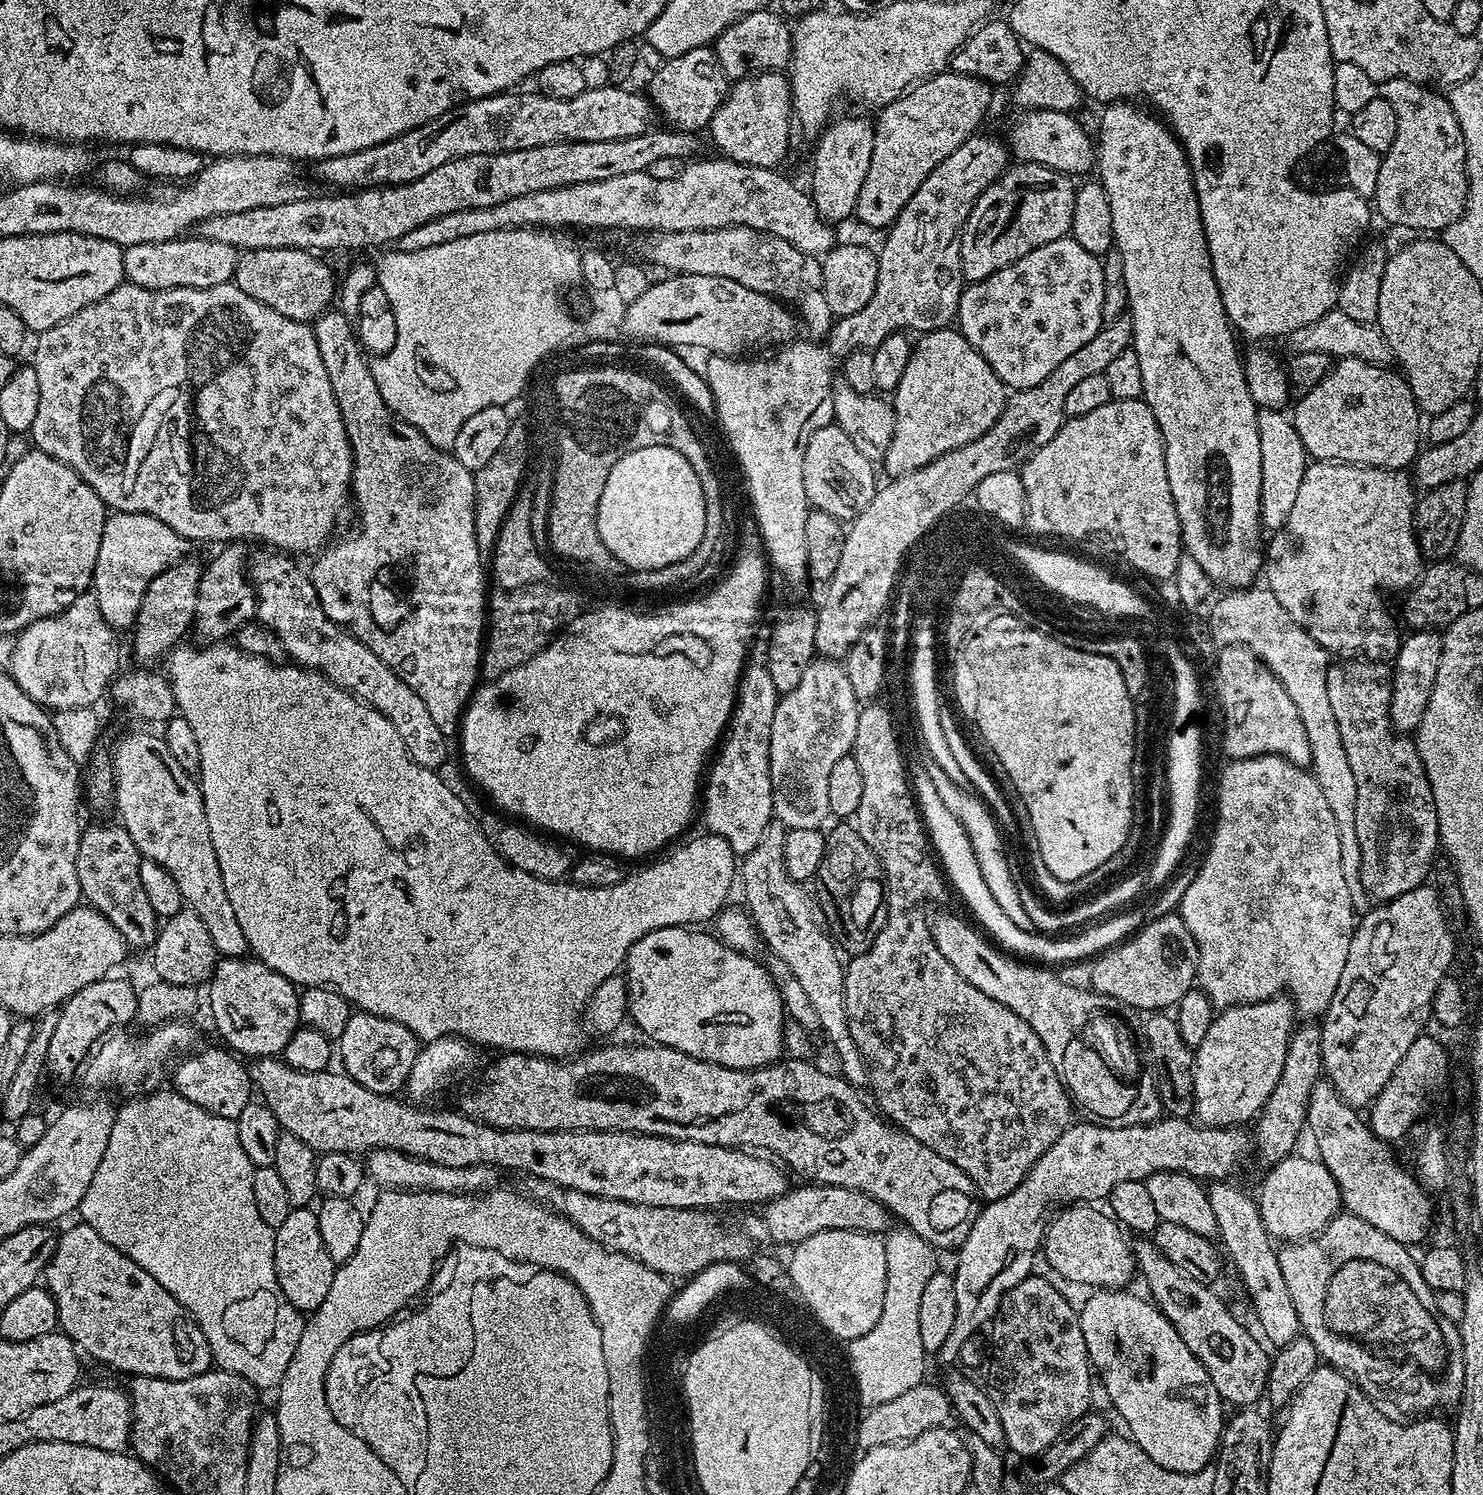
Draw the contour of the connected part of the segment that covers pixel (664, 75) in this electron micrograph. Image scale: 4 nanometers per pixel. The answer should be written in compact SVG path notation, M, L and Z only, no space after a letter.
M708 46L695 48L681 56L665 59L661 64L653 71L646 89L646 96L659 119L661 116L665 125L682 132L696 134L700 132L699 128L707 129L730 87L723 68L716 63L715 51Z

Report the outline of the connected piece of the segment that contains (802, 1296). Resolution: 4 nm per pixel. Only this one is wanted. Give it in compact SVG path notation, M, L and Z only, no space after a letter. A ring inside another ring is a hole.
M819 1232L791 1249L792 1261L786 1267L797 1287L799 1299L816 1308L818 1320L831 1335L840 1332L842 1338L855 1338L859 1332L872 1329L872 1320L879 1316L880 1280L884 1277L886 1250L879 1235L867 1232ZM832 1268L840 1276L832 1277Z

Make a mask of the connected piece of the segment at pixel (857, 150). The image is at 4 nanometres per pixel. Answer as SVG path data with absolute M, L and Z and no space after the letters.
M844 116L833 119L823 132L819 133L816 144L816 153L812 156L812 188L810 195L812 205L816 207L816 213L821 220L829 225L836 226L839 220L851 217L856 211L858 194L862 190L862 182L866 182L866 170L870 168L870 154L874 150L874 124L871 119L863 120L860 116Z

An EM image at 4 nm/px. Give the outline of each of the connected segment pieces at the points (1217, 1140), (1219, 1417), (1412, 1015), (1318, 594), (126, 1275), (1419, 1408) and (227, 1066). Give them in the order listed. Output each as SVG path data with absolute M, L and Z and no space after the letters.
M1175 1114L1165 1115L1165 1120L1156 1120L1153 1124L1132 1124L1129 1128L1103 1128L1103 1123L1090 1122L1094 1124L1077 1124L1073 1123L1058 1139L1053 1142L1048 1150L1040 1158L1038 1158L1036 1164L1031 1170L1029 1170L1027 1176L1024 1177L1024 1181L1010 1194L1004 1195L1000 1199L989 1201L984 1207L986 1207L978 1216L973 1217L971 1224L969 1225L969 1232L965 1238L961 1241L958 1248L958 1264L956 1266L956 1272L953 1273L953 1280L955 1282L955 1301L957 1303L957 1309L955 1310L954 1318L954 1330L950 1330L949 1337L943 1342L942 1346L936 1353L936 1358L944 1364L953 1364L959 1359L961 1354L961 1348L969 1341L974 1335L977 1335L982 1326L987 1327L994 1319L996 1312L999 1308L1002 1298L1010 1290L1014 1290L1014 1286L1018 1286L1018 1282L1022 1282L1026 1277L1033 1275L1034 1268L1032 1263L1035 1262L1036 1256L1038 1260L1038 1253L1041 1251L1044 1243L1045 1235L1048 1231L1050 1221L1053 1219L1054 1214L1059 1213L1061 1210L1067 1209L1069 1206L1079 1205L1081 1202L1096 1202L1092 1200L1103 1201L1114 1190L1114 1186L1118 1186L1120 1182L1130 1182L1131 1180L1143 1180L1147 1181L1149 1176L1155 1175L1156 1172L1184 1172L1187 1176L1194 1176L1201 1182L1215 1182L1215 1181L1227 1181L1231 1172L1239 1166L1244 1160L1244 1155L1250 1152L1250 1140L1243 1136L1239 1127L1233 1126L1230 1128L1210 1128L1207 1126L1201 1126L1199 1123L1191 1122L1187 1119L1181 1118Z
M1096 1290L1091 1293L1092 1297L1085 1302L1084 1309L1082 1307L1079 1309L1080 1325L1082 1326L1082 1334L1086 1338L1086 1350L1091 1367L1094 1369L1099 1383L1100 1380L1104 1383L1104 1392L1112 1399L1117 1414L1124 1419L1124 1424L1128 1427L1127 1435L1149 1455L1153 1462L1169 1472L1200 1472L1203 1468L1209 1467L1217 1455L1220 1439L1224 1435L1226 1425L1225 1401L1220 1399L1218 1390L1214 1386L1210 1374L1202 1366L1202 1362L1198 1362L1198 1358L1194 1358L1194 1354L1190 1354L1190 1346L1186 1346L1186 1342L1182 1342L1182 1338L1178 1338L1178 1330L1174 1330L1174 1326L1166 1319L1164 1313L1155 1304L1145 1299L1143 1295L1141 1295L1142 1297L1131 1296L1130 1293L1131 1291L1128 1290Z
M1421 886L1393 900L1377 903L1373 912L1359 917L1338 990L1334 990L1334 998L1322 1017L1323 1075L1351 1108L1367 1109L1386 1082L1390 1082L1406 1050L1410 1050L1425 1031L1424 1023L1429 1023L1432 1015L1436 988L1449 975L1451 968L1448 967L1456 960L1456 936L1448 925L1439 894L1428 887Z
M1317 460L1315 462L1309 463L1304 472L1304 477L1302 478L1302 482L1300 487L1298 487L1298 496L1294 501L1294 506L1290 509L1289 517L1286 518L1285 524L1281 526L1276 531L1271 533L1272 541L1267 541L1266 544L1266 576L1268 572L1268 580L1266 580L1266 586L1269 590L1274 594L1274 598L1278 598L1278 602L1282 606L1282 610L1286 613L1289 618L1292 619L1295 624L1298 626L1302 626L1306 629L1306 631L1310 634L1310 638L1314 638L1314 642L1318 642L1318 646L1322 646L1325 652L1329 654L1335 654L1335 652L1340 652L1336 654L1355 654L1360 658L1367 658L1370 660L1379 660L1383 661L1385 658L1391 657L1393 653L1395 653L1396 649L1399 648L1400 642L1402 639L1401 633L1396 633L1396 624L1392 621L1392 616L1388 613L1388 604L1384 601L1384 595L1387 592L1400 592L1403 593L1405 590L1411 589L1412 585L1416 583L1417 580L1420 579L1422 575L1422 557L1420 555L1420 547L1418 546L1418 542L1416 541L1416 535L1414 534L1414 530L1412 529L1412 510L1414 507L1414 495L1412 496L1412 488L1413 485L1410 483L1408 485L1408 480L1404 477L1405 473L1400 470L1389 470L1387 468L1367 468L1364 464L1341 464L1334 460Z
M77 1222L69 1232L59 1233L56 1251L46 1265L46 1287L56 1303L59 1331L72 1338L72 1343L85 1357L93 1356L108 1368L128 1372L129 1377L151 1376L154 1380L185 1380L209 1371L214 1357L206 1334L197 1326L181 1304L142 1266L119 1252L98 1230Z
M1312 1238L1305 1239L1303 1243L1288 1242L1279 1249L1279 1260L1281 1264L1282 1277L1286 1280L1286 1286L1289 1287L1290 1298L1297 1310L1297 1316L1300 1319L1300 1327L1303 1335L1308 1337L1310 1342L1318 1350L1321 1361L1325 1365L1331 1366L1349 1377L1352 1383L1357 1384L1368 1396L1377 1401L1385 1400L1392 1408L1397 1408L1400 1412L1412 1412L1408 1414L1432 1414L1435 1408L1451 1408L1456 1410L1460 1407L1460 1400L1463 1398L1464 1388L1464 1364L1463 1364L1463 1346L1459 1331L1445 1326L1434 1315L1433 1309L1428 1308L1420 1301L1419 1291L1416 1288L1406 1286L1394 1270L1382 1266L1373 1260L1350 1260L1345 1259L1346 1272L1360 1270L1364 1274L1364 1286L1362 1288L1362 1300L1350 1300L1350 1304L1362 1304L1366 1306L1366 1300L1382 1298L1382 1304L1386 1304L1386 1314L1384 1310L1378 1310L1380 1314L1374 1314L1378 1320L1388 1318L1390 1312L1406 1312L1406 1316L1416 1316L1416 1330L1422 1334L1418 1342L1422 1342L1416 1348L1404 1348L1408 1364L1412 1366L1392 1366L1390 1360L1386 1360L1380 1354L1380 1366L1376 1360L1376 1354L1370 1354L1368 1350L1360 1348L1346 1348L1340 1340L1328 1336L1324 1324L1322 1324L1322 1314L1326 1314L1326 1282L1330 1275L1329 1265L1316 1264L1313 1268L1308 1268L1311 1262L1311 1252L1315 1250L1317 1241Z
M208 1048L205 1052L197 1051L195 1054L185 1055L175 1065L174 1088L182 1098L194 1102L194 1106L202 1106L202 1110L218 1114L218 1118L235 1121L238 1114L242 1114L242 1110L246 1110L246 1106L253 1103L254 1085L245 1061L237 1058L231 1051L220 1048Z

